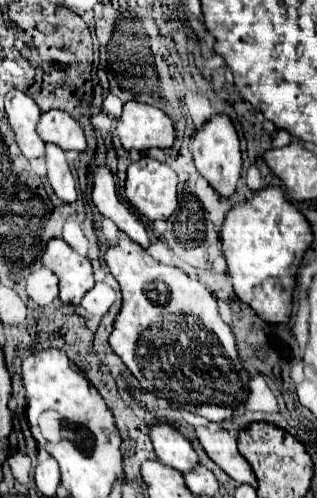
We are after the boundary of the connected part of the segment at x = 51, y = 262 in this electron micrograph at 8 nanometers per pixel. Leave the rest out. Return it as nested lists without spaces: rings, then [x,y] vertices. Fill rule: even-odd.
[[[51,239],[41,263],[59,277],[59,299],[79,305],[83,295],[95,285],[91,261],[71,249],[63,239]]]

